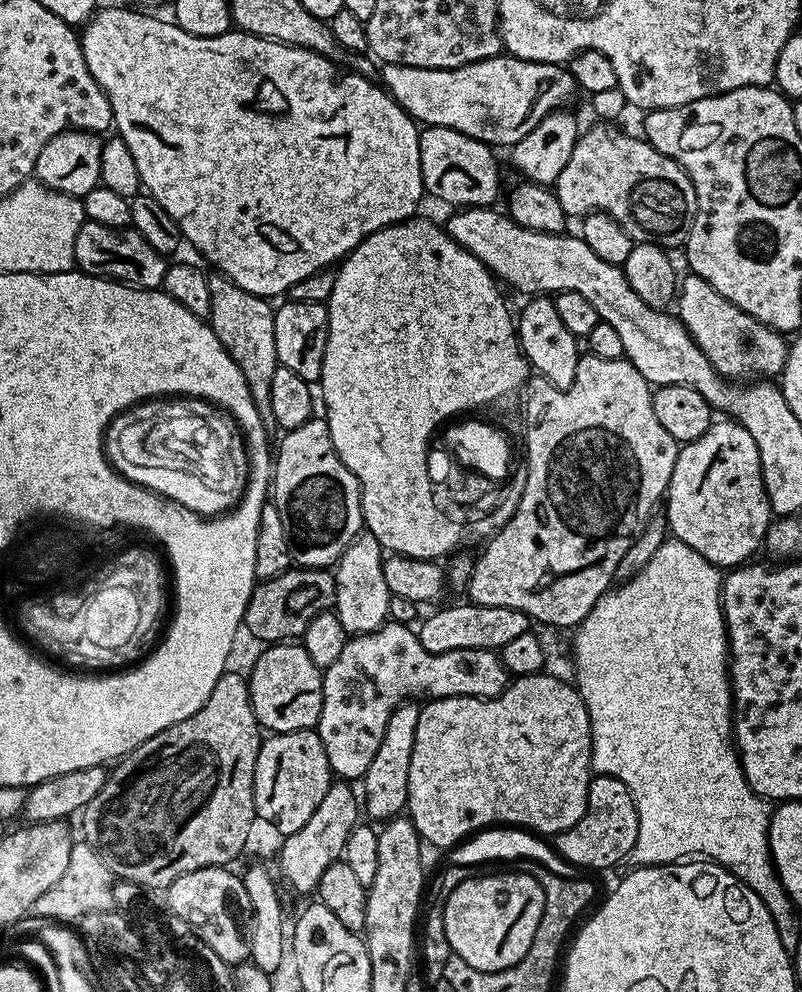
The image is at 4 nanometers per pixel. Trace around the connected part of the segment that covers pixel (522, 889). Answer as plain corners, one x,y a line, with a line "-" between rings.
509,870
493,876
469,875
444,904
446,938
453,953
474,970
497,972
514,966
530,950
534,930
542,922
542,886
524,872

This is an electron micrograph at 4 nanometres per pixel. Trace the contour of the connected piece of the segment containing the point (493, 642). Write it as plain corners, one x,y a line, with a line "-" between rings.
471,602
456,604
453,608
440,608
428,616
418,627
422,646
434,654
442,654
459,648
491,648
503,650
506,642
514,642
518,634
529,631
530,621
526,614
502,606
482,606

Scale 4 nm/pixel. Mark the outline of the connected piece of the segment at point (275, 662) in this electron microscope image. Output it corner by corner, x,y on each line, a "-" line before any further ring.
300,642
269,644
263,650
265,652
252,668
252,676
247,677
250,702
261,729
272,734
315,729
320,722
324,701
322,669
314,666
310,654
306,654

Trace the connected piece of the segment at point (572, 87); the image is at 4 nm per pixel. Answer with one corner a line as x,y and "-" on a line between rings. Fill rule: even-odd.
507,54
491,56
457,68
415,68
401,64
386,64
379,70
381,71
379,79
382,81
384,91
413,120
424,126
458,130
470,138
481,140
483,144
493,146
517,144
522,138
526,138
526,134
530,134
530,130
534,130
534,126
538,126
538,122
542,122
542,118
563,109
572,92
577,91
574,78
567,67
519,60
517,56

